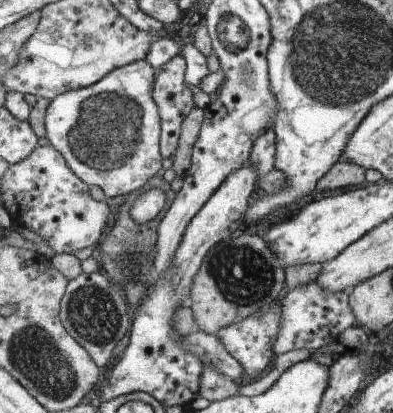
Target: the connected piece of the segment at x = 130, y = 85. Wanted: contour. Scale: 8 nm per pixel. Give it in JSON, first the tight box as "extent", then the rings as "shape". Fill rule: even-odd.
{"extent":[46,60,162,202],"shape":[[[137,60],[129,65],[109,72],[101,81],[78,89],[62,93],[50,100],[46,109],[46,138],[51,145],[61,151],[70,170],[90,186],[100,186],[105,196],[114,202],[130,193],[141,192],[147,182],[162,168],[162,156],[158,152],[160,138],[160,118],[154,100],[152,100],[154,68],[145,60]]]}

